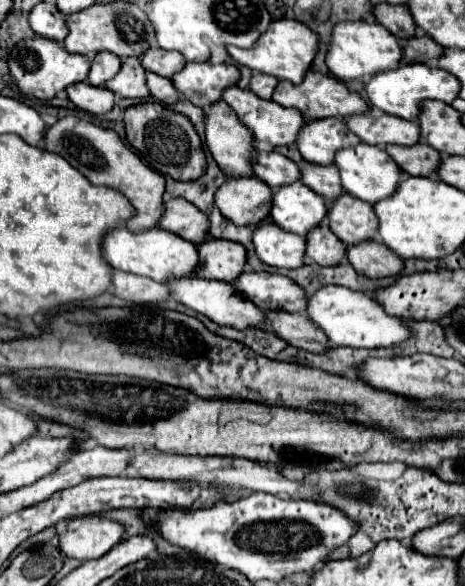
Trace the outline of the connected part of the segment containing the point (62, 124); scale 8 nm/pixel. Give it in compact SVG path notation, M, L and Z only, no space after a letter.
M66 115L58 119L54 125L50 125L44 133L44 139L40 141L40 147L58 153L64 157L74 169L78 169L90 183L94 185L108 185L124 193L124 197L134 207L134 217L126 221L126 227L130 231L142 231L158 225L158 219L162 215L162 193L164 193L164 177L156 173L154 169L146 167L118 137L118 133L110 129L102 129L98 125L92 125L80 117Z

